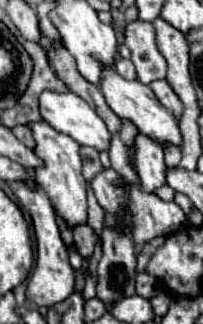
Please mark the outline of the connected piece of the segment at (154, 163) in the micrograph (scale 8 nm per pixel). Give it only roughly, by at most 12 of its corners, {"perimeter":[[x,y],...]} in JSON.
{"perimeter":[[138,132],[134,164],[142,188],[166,184],[162,146]]}

